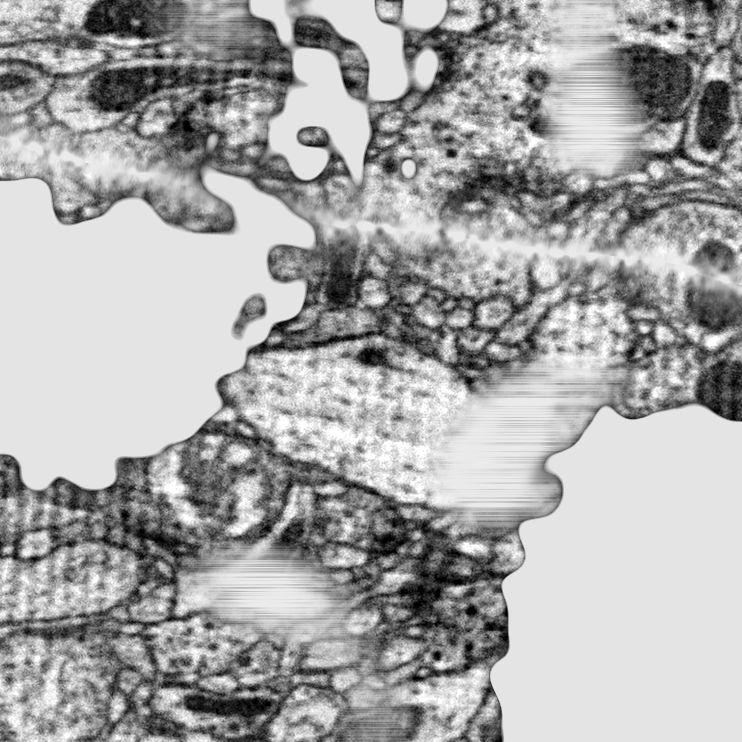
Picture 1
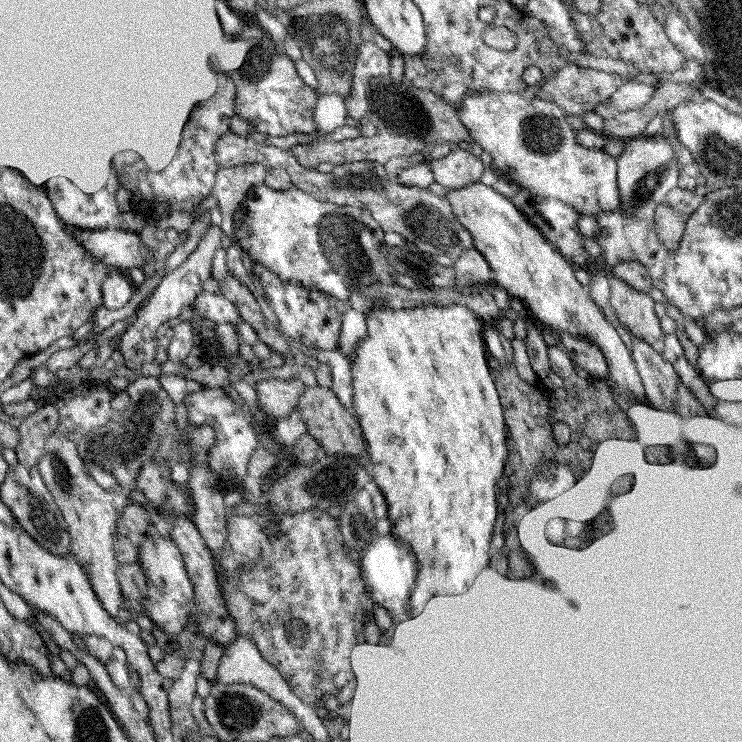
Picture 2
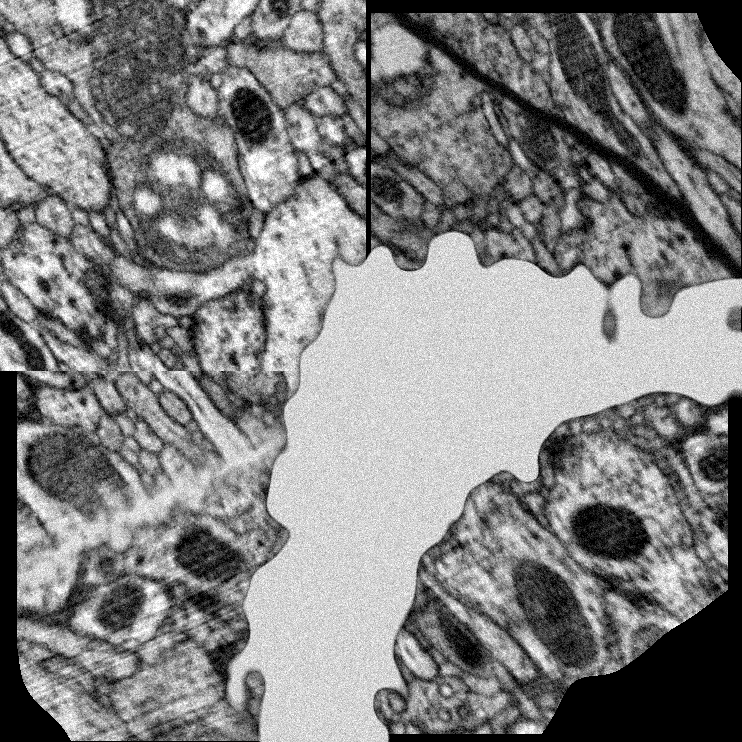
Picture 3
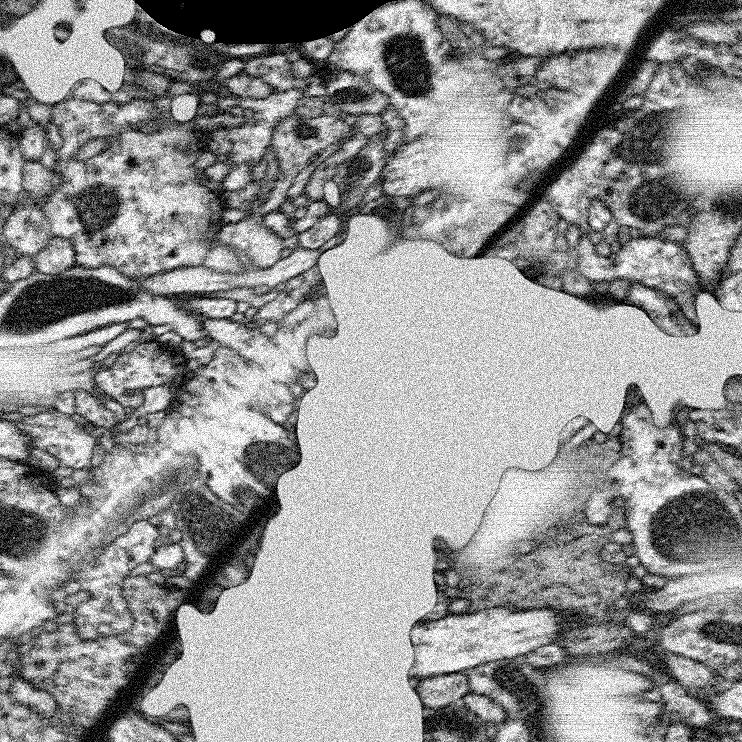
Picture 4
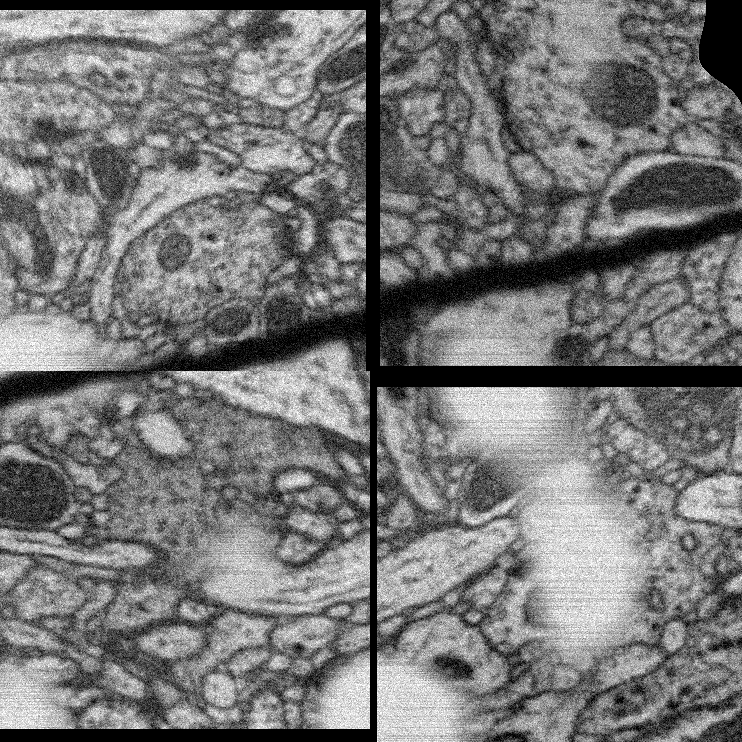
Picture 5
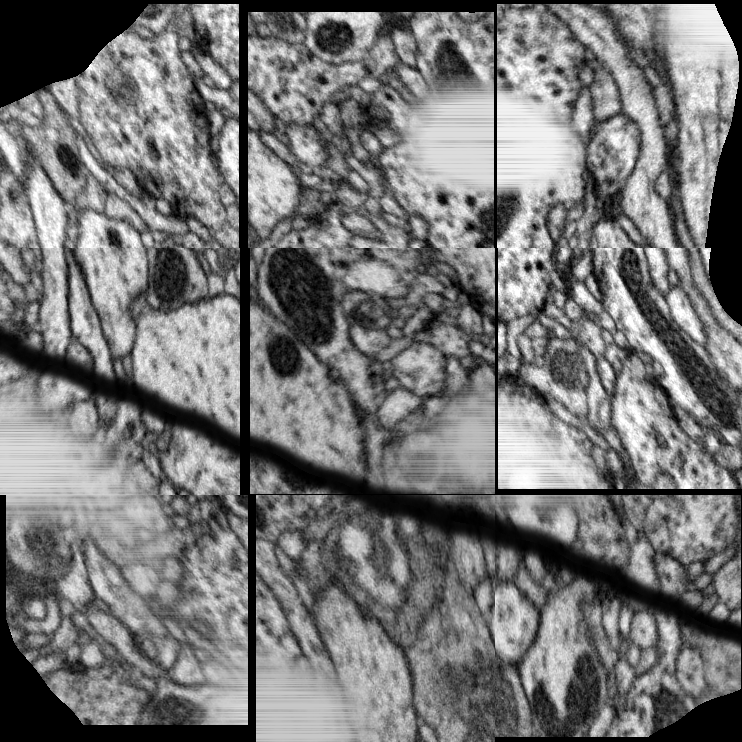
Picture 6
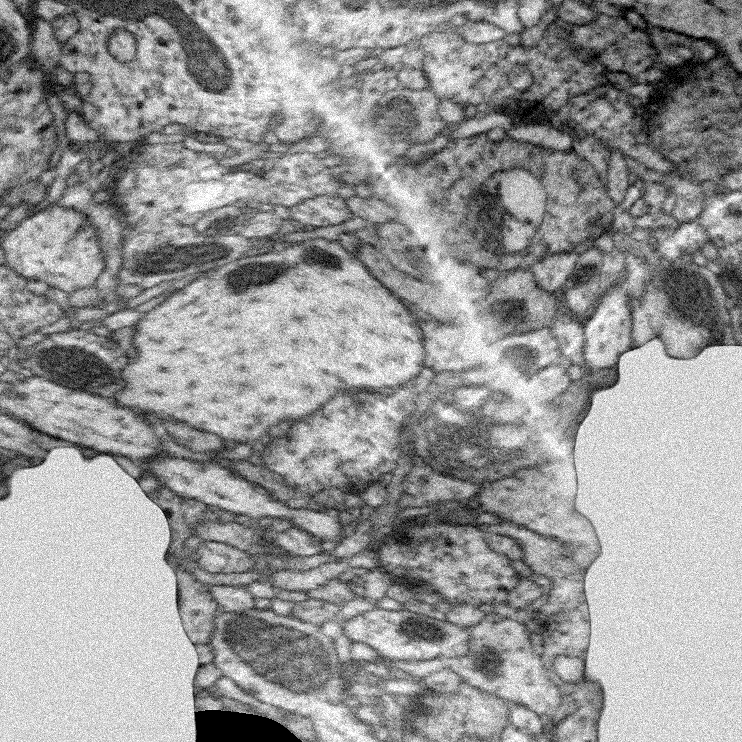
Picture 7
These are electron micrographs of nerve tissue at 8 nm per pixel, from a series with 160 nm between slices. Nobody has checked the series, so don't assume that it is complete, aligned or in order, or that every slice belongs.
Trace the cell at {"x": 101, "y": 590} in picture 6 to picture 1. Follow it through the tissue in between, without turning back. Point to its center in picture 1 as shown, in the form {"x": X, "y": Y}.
{"x": 244, "y": 715}

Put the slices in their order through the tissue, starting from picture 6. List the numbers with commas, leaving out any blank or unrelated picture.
6, 7, 3, 1, 2, 5, 4

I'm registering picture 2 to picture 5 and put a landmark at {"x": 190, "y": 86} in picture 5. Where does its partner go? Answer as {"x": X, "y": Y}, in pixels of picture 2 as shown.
{"x": 126, "y": 661}

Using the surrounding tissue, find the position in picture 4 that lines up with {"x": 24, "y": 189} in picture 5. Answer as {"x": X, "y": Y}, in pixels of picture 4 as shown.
{"x": 634, "y": 137}

